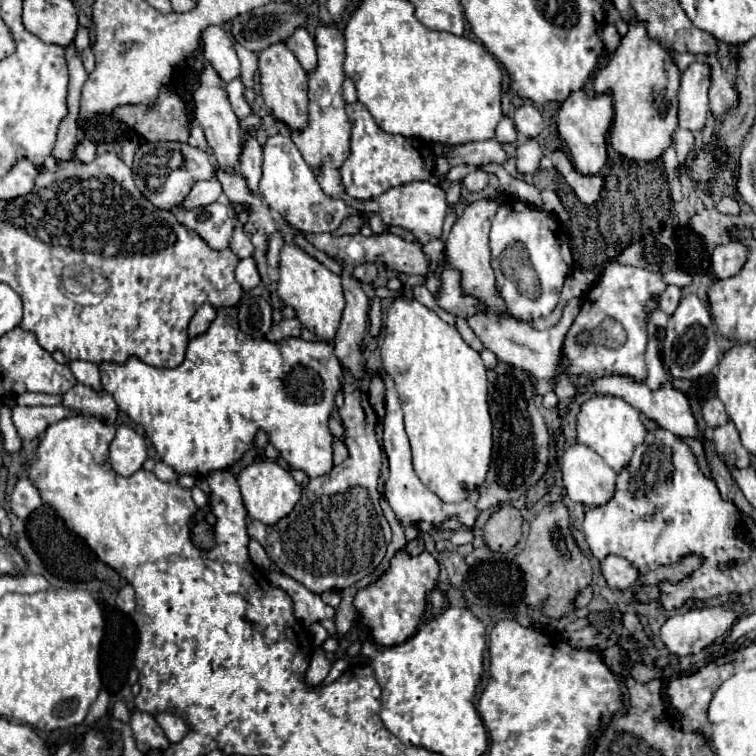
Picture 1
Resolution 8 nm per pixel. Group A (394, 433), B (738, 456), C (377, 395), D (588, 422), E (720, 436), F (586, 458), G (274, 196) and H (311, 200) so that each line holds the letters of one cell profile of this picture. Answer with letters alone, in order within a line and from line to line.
A
B E
C
D
F
G H

